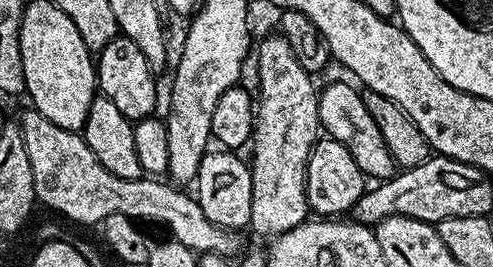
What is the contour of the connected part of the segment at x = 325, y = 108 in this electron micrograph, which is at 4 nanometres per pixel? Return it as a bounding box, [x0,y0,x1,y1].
[318,80,396,178]

